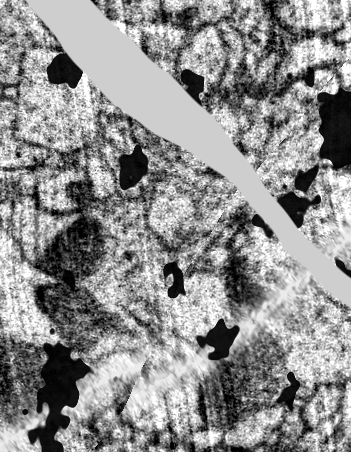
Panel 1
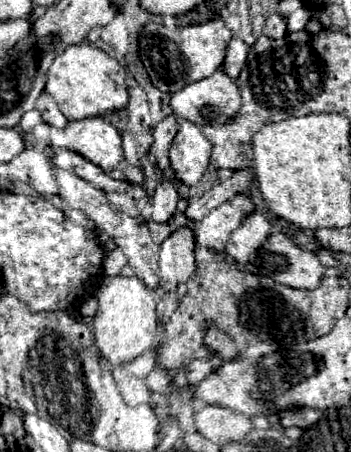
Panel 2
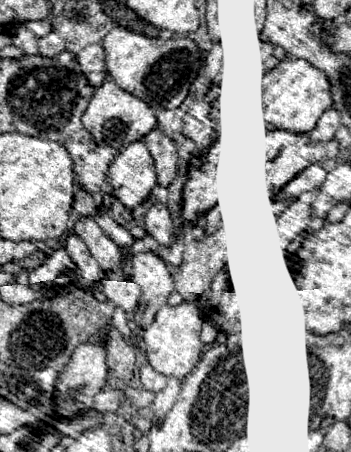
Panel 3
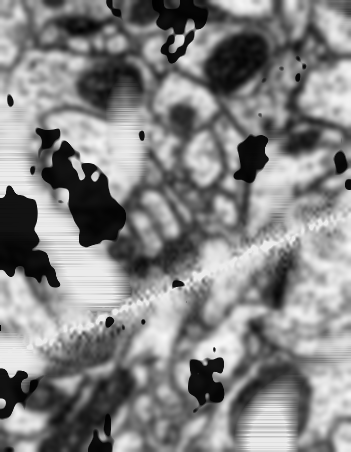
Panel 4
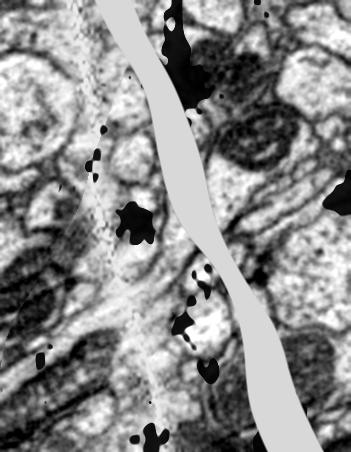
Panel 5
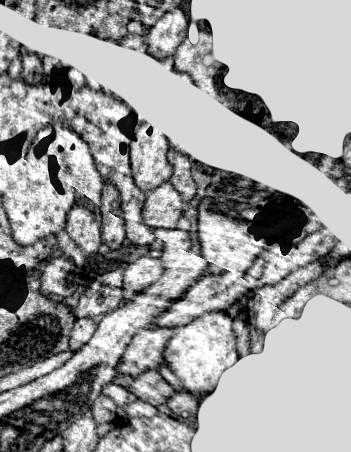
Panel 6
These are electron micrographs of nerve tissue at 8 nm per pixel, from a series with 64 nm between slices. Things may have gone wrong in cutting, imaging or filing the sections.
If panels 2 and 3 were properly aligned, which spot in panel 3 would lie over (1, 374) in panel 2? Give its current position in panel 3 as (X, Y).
(347, 388)

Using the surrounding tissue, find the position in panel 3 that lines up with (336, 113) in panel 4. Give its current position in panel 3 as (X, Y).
(300, 115)

